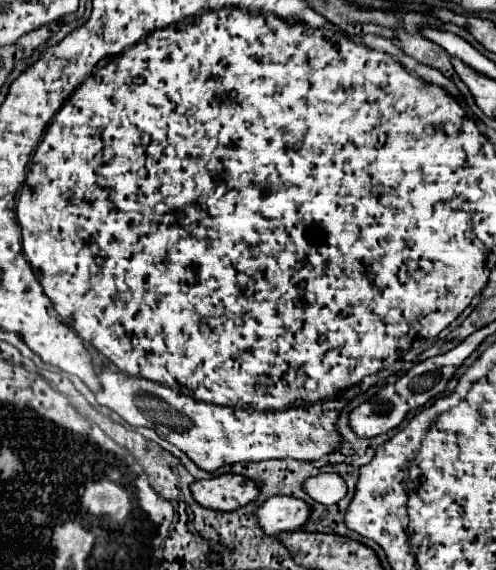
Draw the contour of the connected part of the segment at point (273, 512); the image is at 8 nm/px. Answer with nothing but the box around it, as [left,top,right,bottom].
[257,496,309,536]

